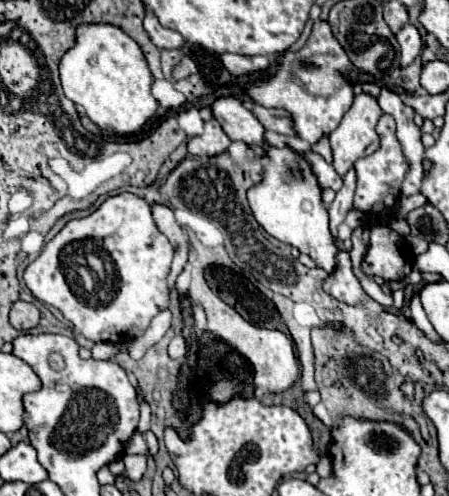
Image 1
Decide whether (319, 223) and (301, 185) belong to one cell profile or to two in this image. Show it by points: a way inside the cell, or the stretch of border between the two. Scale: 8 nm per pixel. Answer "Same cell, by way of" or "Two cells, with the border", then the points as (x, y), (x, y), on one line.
Same cell, by way of (315, 203)

